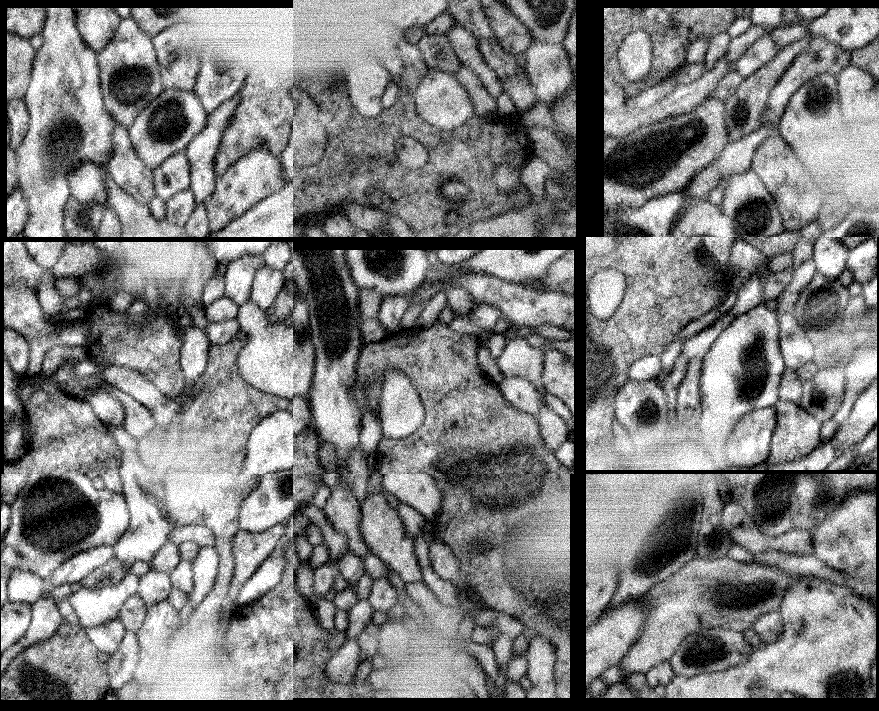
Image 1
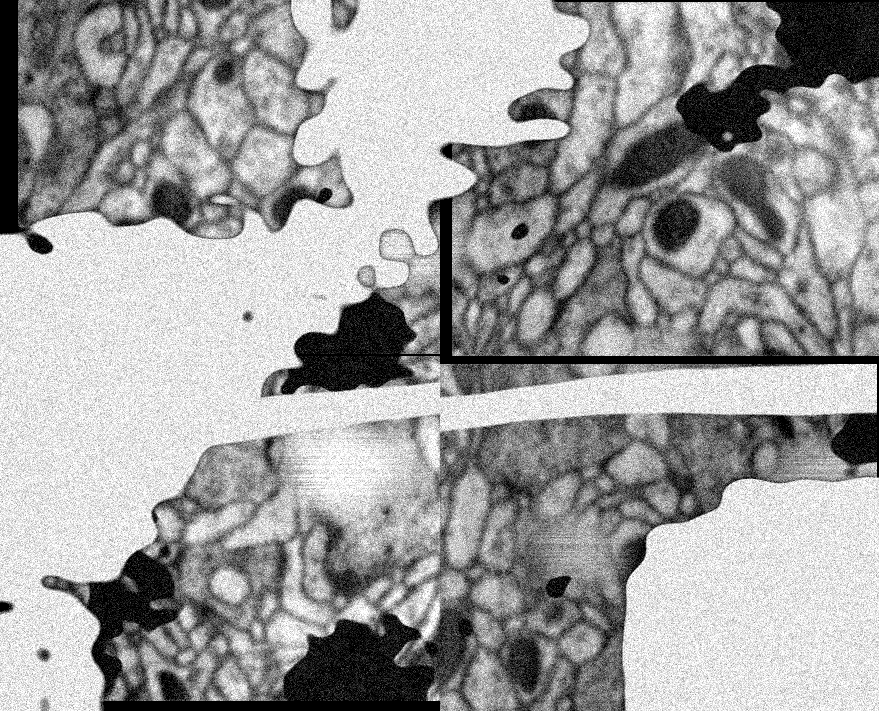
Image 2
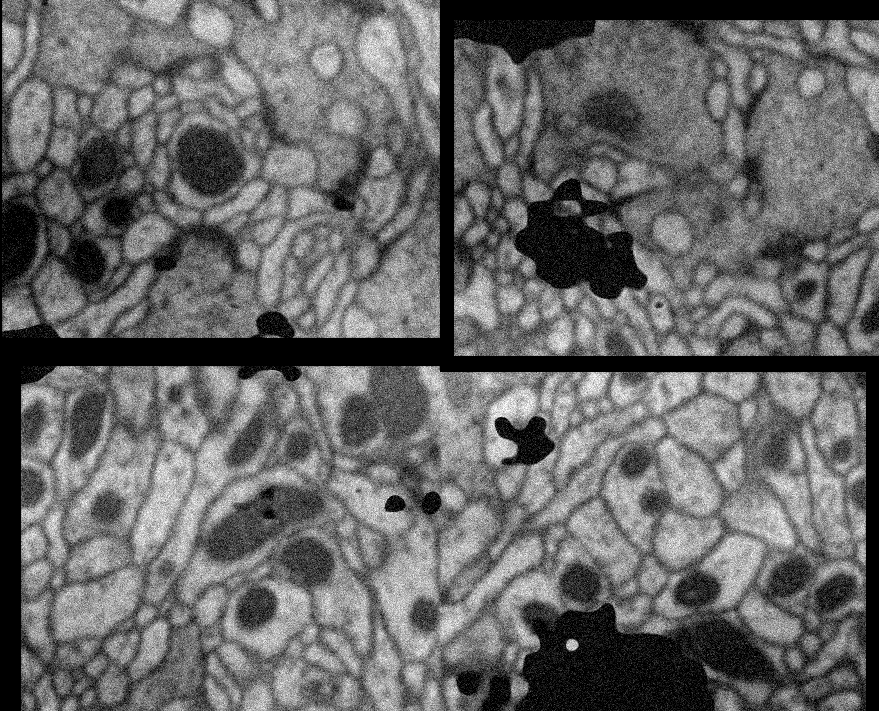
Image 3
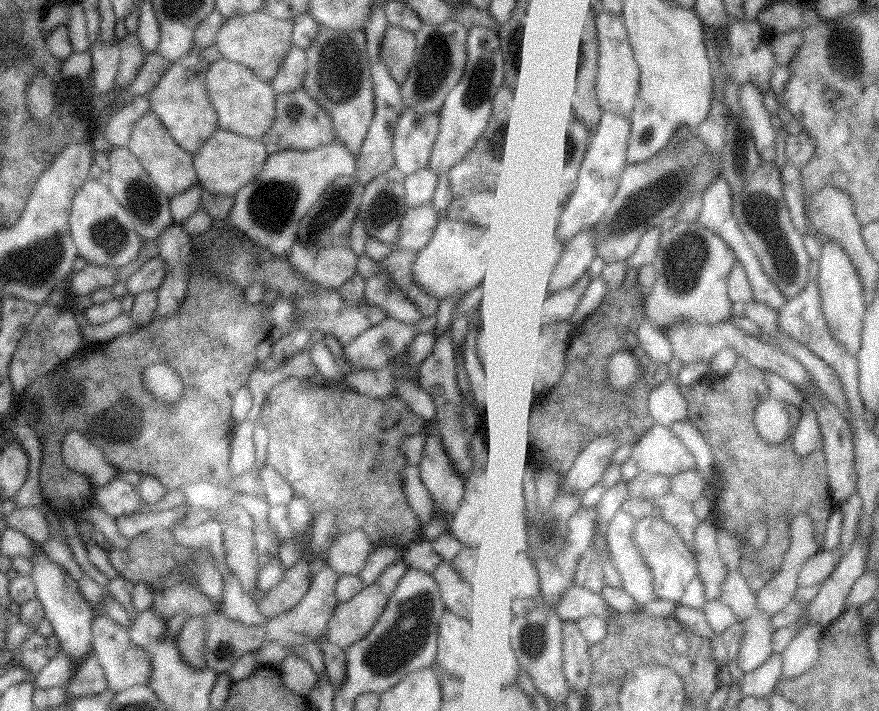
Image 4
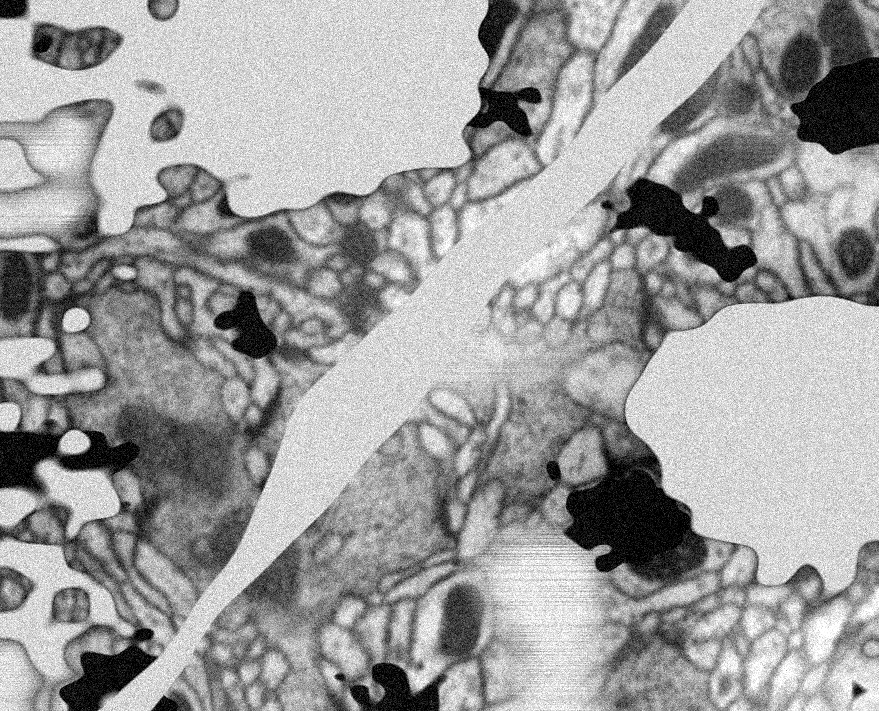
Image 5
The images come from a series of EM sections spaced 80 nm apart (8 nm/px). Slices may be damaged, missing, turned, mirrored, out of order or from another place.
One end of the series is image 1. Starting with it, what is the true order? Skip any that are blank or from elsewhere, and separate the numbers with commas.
1, 5, 3, 2, 4

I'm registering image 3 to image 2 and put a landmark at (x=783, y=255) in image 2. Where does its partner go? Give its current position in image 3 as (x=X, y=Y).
(x=354, y=646)

